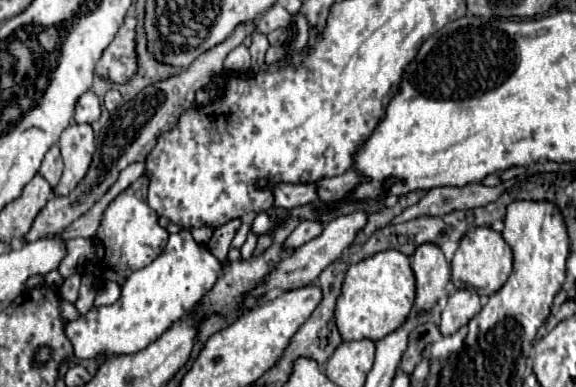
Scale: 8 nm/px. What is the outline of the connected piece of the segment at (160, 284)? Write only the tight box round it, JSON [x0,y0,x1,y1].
[65,231,223,359]

